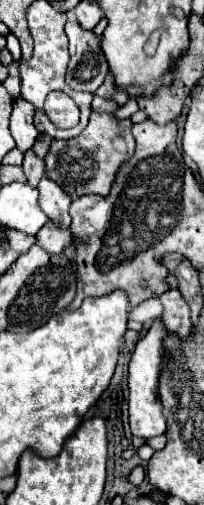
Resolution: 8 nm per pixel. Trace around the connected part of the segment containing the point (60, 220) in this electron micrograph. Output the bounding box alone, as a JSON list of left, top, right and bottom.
[39,178,71,228]

